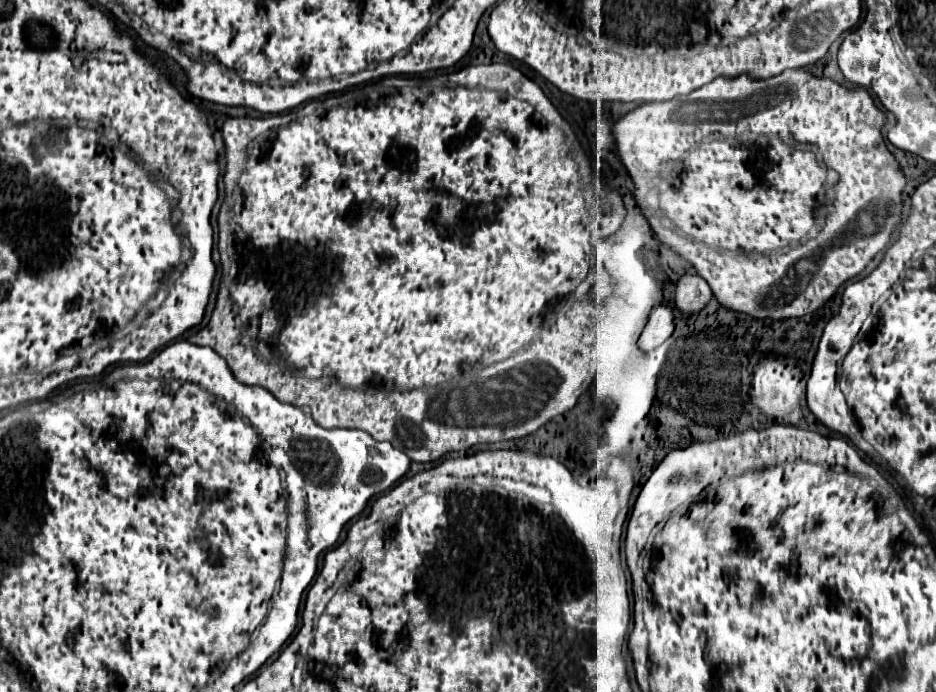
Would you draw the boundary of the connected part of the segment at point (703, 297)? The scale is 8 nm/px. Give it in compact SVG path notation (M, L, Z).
M682 275L676 287L676 307L684 315L702 311L712 299L712 291L698 275Z

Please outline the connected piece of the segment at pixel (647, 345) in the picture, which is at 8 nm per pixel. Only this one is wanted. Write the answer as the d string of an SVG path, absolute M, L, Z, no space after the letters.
M666 305L654 307L652 313L650 313L650 319L648 319L648 323L646 323L646 327L644 327L642 335L640 335L638 347L644 353L660 347L674 331L672 319L674 319L674 313L672 313L670 307L666 307Z

